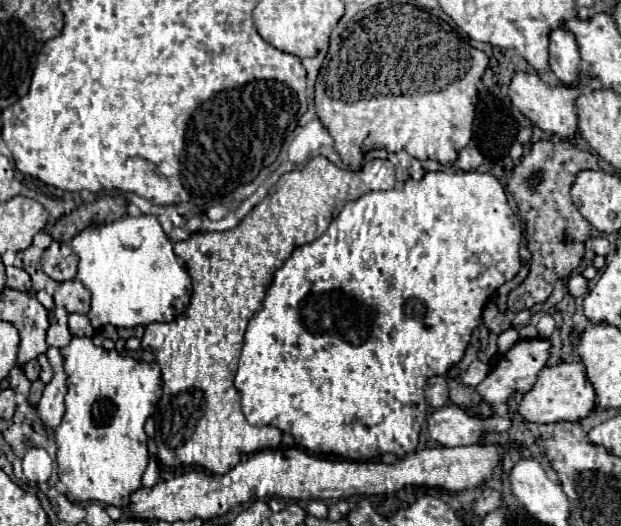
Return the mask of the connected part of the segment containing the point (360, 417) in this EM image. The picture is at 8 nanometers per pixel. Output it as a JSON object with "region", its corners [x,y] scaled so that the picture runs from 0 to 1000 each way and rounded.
{"region":[[[688,327],[675,346],[655,342],[646,361],[594,365],[568,384],[559,384],[552,399],[533,418],[517,452],[481,468],[462,490],[456,510],[443,517],[443,532],[430,551],[424,586],[407,597],[395,631],[395,654],[385,681],[378,715],[378,738],[388,749],[388,772],[401,806],[436,806],[456,821],[469,821],[475,840],[507,863],[546,863],[562,875],[597,875],[620,859],[633,859],[639,871],[671,852],[675,817],[684,802],[684,753],[681,738],[694,715],[717,711],[723,696],[742,688],[762,627],[775,616],[775,593],[794,555],[820,536],[839,510],[836,473],[842,441],[839,422],[816,388],[810,354],[794,331],[778,327]]]}

